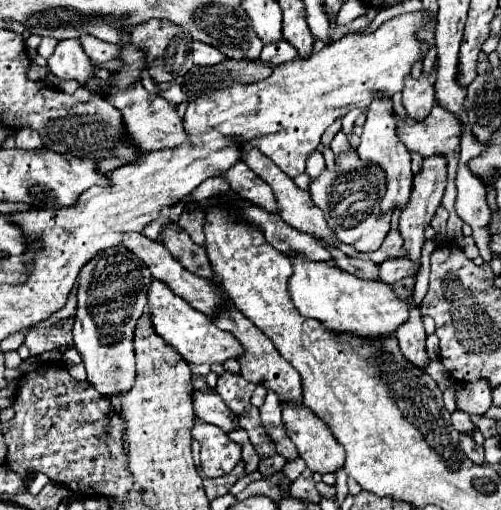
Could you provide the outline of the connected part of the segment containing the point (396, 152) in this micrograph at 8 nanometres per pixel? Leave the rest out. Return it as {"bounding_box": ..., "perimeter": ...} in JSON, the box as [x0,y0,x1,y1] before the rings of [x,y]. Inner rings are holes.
{"bounding_box":[358,97,412,213],"perimeter":[[[382,97],[372,101],[372,105],[366,111],[366,123],[362,129],[362,141],[358,147],[358,155],[366,163],[374,163],[386,171],[388,177],[388,191],[382,199],[382,213],[388,213],[392,209],[404,209],[410,191],[412,191],[412,171],[410,171],[410,151],[404,149],[400,139],[396,137],[396,115],[394,115],[394,105],[390,97]]]}

